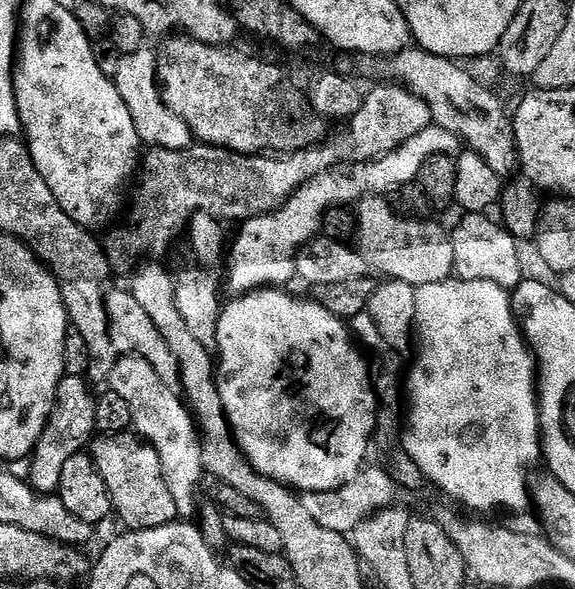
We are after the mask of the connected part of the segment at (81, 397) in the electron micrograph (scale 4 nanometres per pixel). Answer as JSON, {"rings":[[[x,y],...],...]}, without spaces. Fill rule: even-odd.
{"rings":[[[67,374],[62,377],[58,387],[58,396],[54,400],[54,411],[50,413],[50,420],[46,423],[44,434],[38,439],[38,444],[30,456],[31,468],[28,482],[37,492],[57,493],[68,458],[83,451],[95,439],[98,402],[95,393],[90,393],[90,388],[84,381],[86,380],[81,375]]]}

